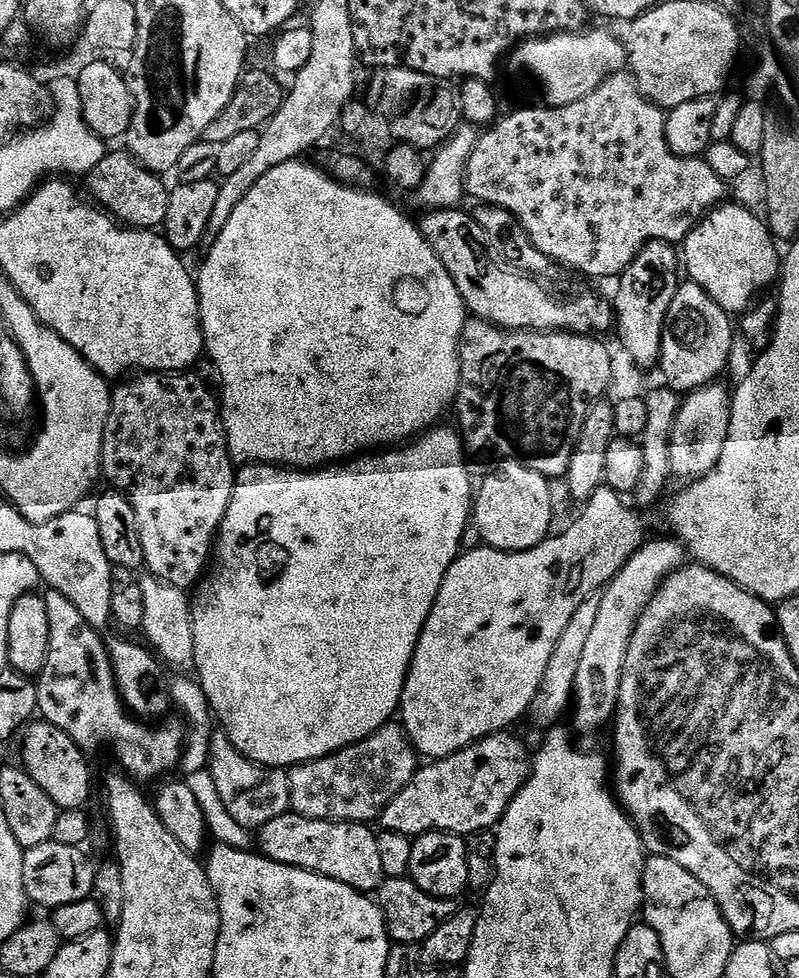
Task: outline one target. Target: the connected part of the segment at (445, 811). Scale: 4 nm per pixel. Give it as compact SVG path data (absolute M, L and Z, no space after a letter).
M497 732L495 736L458 750L441 760L425 763L414 774L414 778L386 806L379 818L378 824L385 832L403 834L409 838L425 836L427 832L451 832L453 836L469 837L476 832L486 832L495 829L500 819L506 814L510 802L524 788L530 771L530 752L524 749L524 744L518 737L508 732Z

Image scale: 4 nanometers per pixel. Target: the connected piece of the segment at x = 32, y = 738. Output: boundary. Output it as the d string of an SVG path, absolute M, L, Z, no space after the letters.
M47 722L36 723L29 723L22 732L24 745L20 748L20 756L24 759L23 770L54 801L57 809L83 809L88 794L85 753L66 734L62 734L62 730L53 728Z

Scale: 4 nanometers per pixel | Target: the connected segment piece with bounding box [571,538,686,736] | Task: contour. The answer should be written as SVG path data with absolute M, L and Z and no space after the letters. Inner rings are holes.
M645 539L638 551L628 559L626 566L622 566L619 574L605 584L599 593L598 615L586 641L572 691L572 720L584 736L594 735L607 720L609 723L615 717L618 694L622 690L622 666L626 664L626 650L638 626L638 618L642 618L650 598L654 598L660 589L660 583L685 563L684 545L679 539L671 539Z

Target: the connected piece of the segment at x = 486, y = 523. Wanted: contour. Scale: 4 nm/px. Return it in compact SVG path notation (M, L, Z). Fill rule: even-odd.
M505 460L497 463L497 468L485 478L484 481L479 481L478 487L474 492L474 528L478 533L479 539L483 541L487 547L497 548L499 552L525 552L530 550L534 546L538 546L543 540L548 539L550 533L553 531L552 528L552 488L550 485L549 477L538 474L534 470L530 470L526 466L522 466L516 460Z

